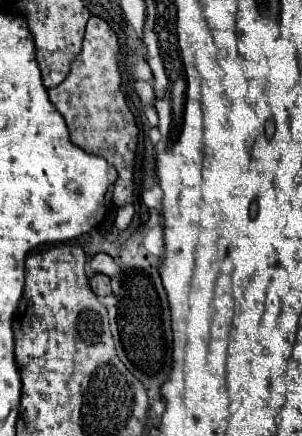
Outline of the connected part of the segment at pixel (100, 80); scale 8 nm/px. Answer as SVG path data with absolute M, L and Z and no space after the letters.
M92 17L86 25L82 53L74 59L68 77L60 85L48 89L48 95L54 107L66 119L70 139L90 155L100 155L112 167L116 167L118 181L114 185L114 205L122 207L126 203L134 203L134 171L138 161L136 151L140 129L132 111L128 109L126 93L122 91L118 59L120 39L116 31L102 17Z

